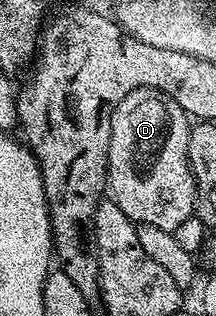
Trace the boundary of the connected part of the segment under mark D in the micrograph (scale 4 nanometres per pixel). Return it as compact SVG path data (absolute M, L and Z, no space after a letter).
M157 88L131 90L113 112L109 143L108 191L134 224L159 226L173 232L194 219L197 206L195 178L187 158L190 117Z

